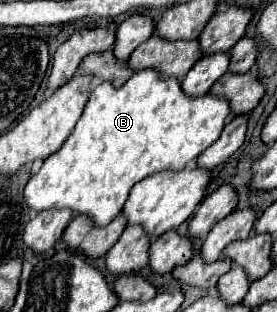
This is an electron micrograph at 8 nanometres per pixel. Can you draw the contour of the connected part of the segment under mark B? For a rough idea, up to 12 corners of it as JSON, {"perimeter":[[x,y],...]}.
{"perimeter":[[155,68],[91,92],[29,178],[33,210],[105,226],[183,170],[231,108]]}

